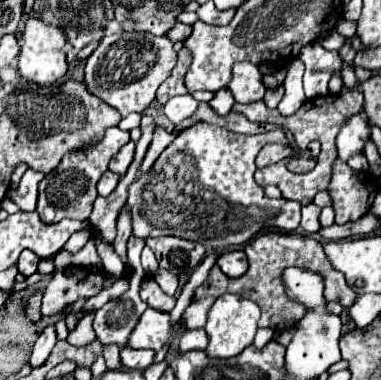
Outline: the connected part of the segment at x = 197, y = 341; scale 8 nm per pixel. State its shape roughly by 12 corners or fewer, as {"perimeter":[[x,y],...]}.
{"perimeter":[[204,329],[182,331],[178,339],[180,353],[206,349]]}

